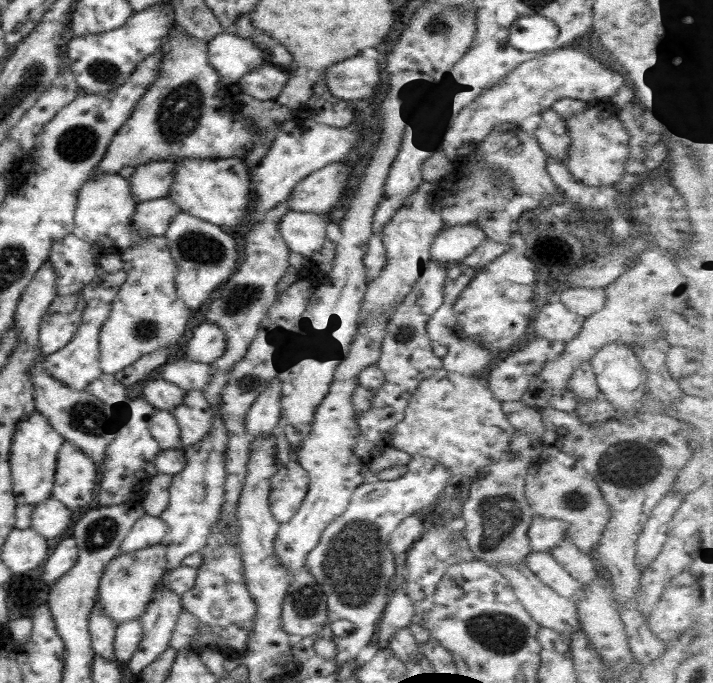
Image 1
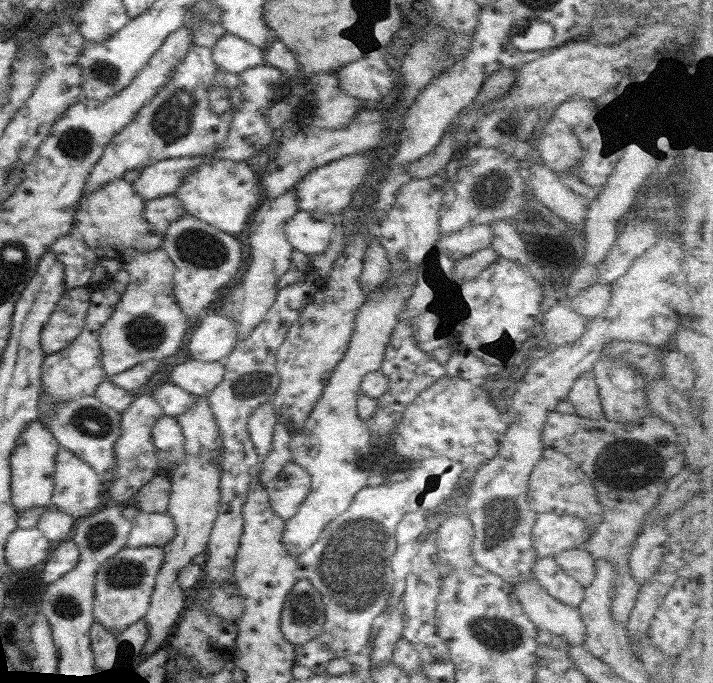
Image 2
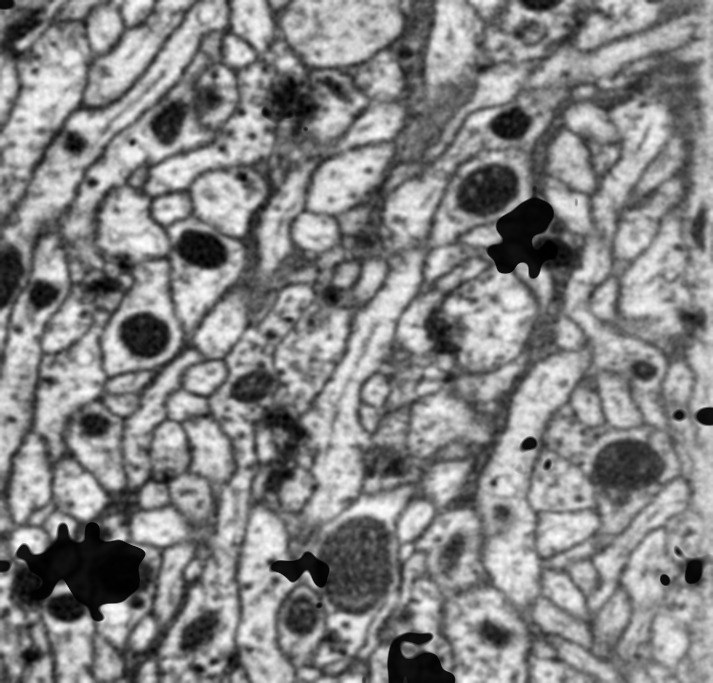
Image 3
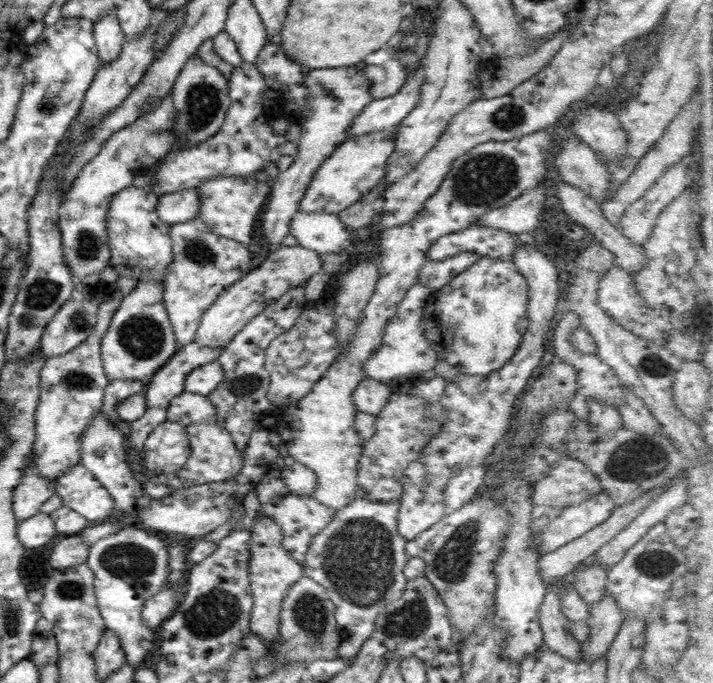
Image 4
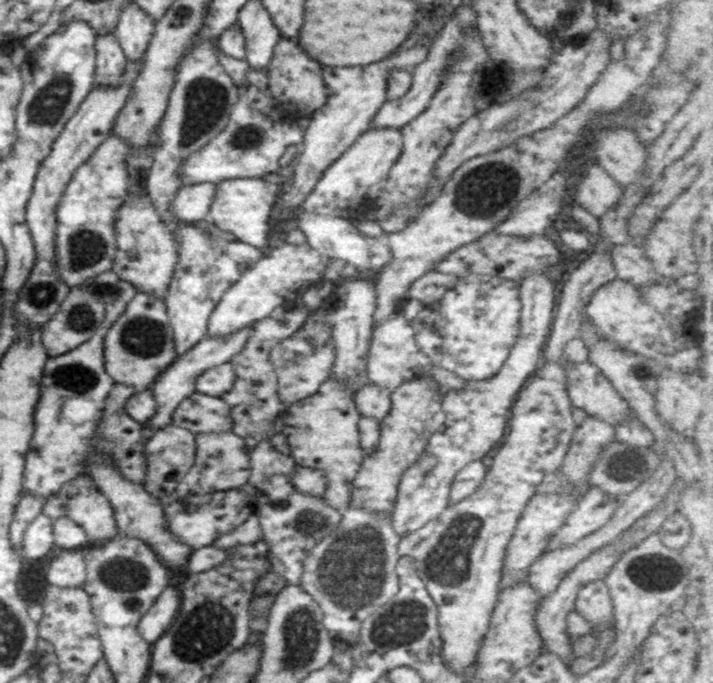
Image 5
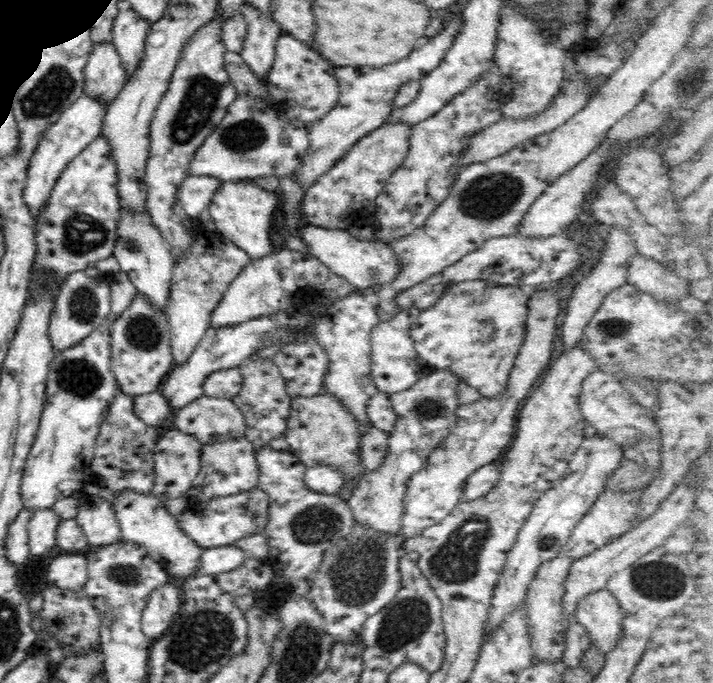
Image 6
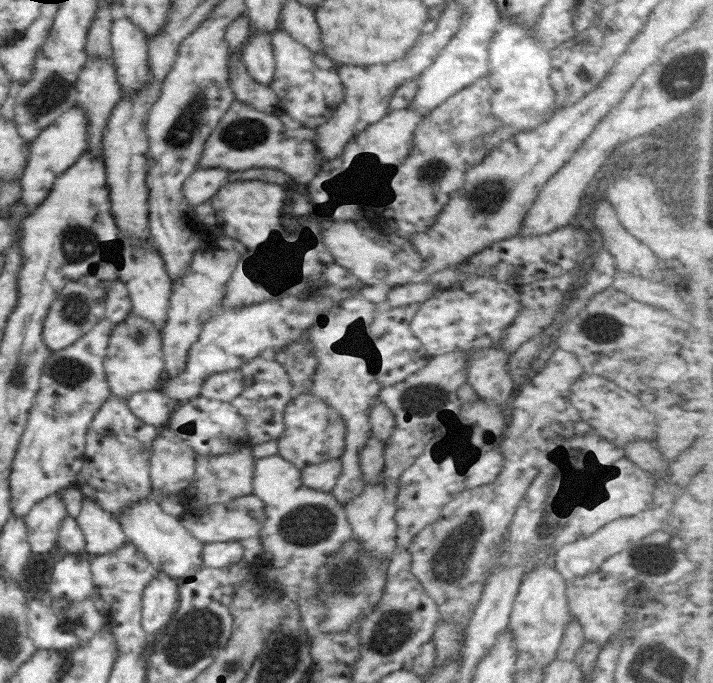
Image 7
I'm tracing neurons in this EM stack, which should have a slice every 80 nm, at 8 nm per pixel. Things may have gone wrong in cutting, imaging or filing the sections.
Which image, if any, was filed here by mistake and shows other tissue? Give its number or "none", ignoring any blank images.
none

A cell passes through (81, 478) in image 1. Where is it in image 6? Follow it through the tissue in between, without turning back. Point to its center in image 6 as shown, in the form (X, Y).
(95, 517)

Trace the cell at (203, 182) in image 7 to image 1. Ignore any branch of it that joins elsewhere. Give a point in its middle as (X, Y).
(151, 218)

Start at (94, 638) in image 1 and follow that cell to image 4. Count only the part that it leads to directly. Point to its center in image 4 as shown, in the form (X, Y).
(109, 658)

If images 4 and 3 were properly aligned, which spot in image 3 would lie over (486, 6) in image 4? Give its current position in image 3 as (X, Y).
(488, 11)

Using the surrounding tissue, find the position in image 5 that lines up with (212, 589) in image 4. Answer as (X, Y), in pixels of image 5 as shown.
(204, 605)

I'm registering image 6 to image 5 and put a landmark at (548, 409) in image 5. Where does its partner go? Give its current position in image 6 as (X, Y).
(555, 416)

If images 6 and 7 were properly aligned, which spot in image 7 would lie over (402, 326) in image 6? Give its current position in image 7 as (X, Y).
(405, 320)

